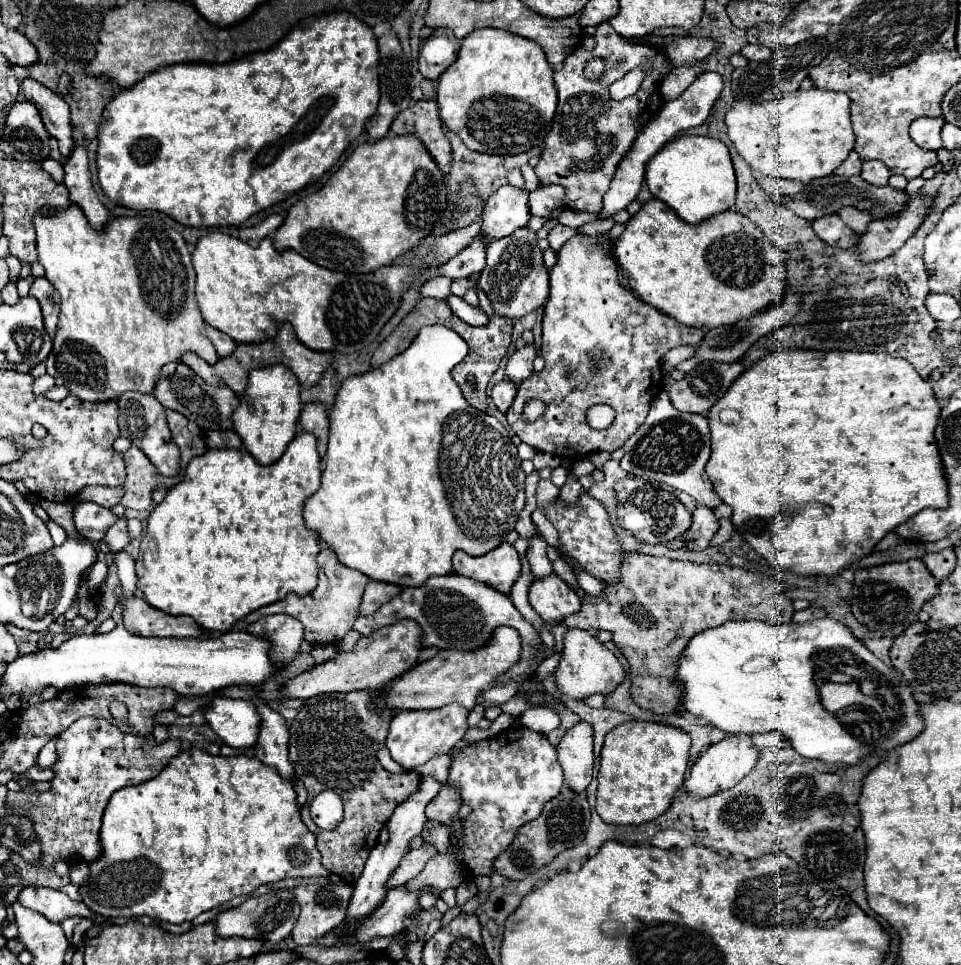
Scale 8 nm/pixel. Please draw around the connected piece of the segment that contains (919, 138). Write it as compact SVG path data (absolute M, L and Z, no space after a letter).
M919 117L911 123L909 135L919 147L937 151L941 147L939 133L941 133L943 123L945 123L945 119L941 119L941 117Z

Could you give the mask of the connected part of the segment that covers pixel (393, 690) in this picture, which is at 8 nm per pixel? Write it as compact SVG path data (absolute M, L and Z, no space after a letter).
M495 627L485 647L479 647L475 651L439 651L437 657L423 661L405 675L397 677L389 687L389 695L385 695L385 703L399 711L439 709L441 705L457 701L471 711L477 705L481 693L489 689L497 681L497 677L505 675L513 665L519 663L521 647L521 635L513 627Z

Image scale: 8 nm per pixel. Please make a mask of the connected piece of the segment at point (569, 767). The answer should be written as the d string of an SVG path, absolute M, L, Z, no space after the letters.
M579 721L575 727L567 729L557 745L557 757L567 787L583 793L593 773L593 727L587 721Z

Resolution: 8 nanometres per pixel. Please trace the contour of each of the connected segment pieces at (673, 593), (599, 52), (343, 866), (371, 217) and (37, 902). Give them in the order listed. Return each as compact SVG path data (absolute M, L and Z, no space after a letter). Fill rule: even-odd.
M625 553L621 561L621 575L617 583L605 583L603 593L593 597L585 595L581 599L581 611L563 619L567 627L579 629L607 629L613 633L615 645L627 657L631 665L633 699L643 709L653 713L677 713L683 711L681 699L677 699L677 683L673 683L675 657L685 649L685 643L703 629L719 627L731 619L757 619L771 625L789 623L793 617L793 605L785 597L785 585L767 575L743 571L739 567L717 565L717 563L685 563L671 561L667 557L651 557L643 553Z
M601 23L595 31L595 49L573 51L561 71L555 71L555 85L559 91L559 105L553 119L553 129L545 139L545 149L541 161L535 167L535 173L543 185L563 185L567 189L565 207L577 211L599 213L603 209L603 195L609 189L609 183L615 175L617 165L629 153L641 129L657 115L663 107L663 99L659 93L659 85L669 71L669 59L665 53L649 43L627 41L609 27L609 23ZM591 57L605 57L607 71L601 81L587 81L579 75L581 65ZM651 63L651 71L643 79L639 91L627 99L613 101L609 95L609 87L613 81L625 77L633 67Z
M375 689L323 693L311 697L303 703L289 727L289 761L293 763L295 775L305 783L309 795L301 809L303 823L317 837L321 865L349 885L359 879L371 849L377 845L379 831L389 821L395 807L409 799L409 795L413 795L421 783L421 775L417 771L403 771L395 775L383 769L377 759L393 717L393 709L373 707L381 701L383 693L383 689ZM325 789L335 791L345 807L341 825L331 831L317 827L309 815L309 801Z
M387 135L375 143L355 147L343 167L329 177L329 181L315 193L297 201L285 223L275 233L275 247L279 251L293 249L305 259L343 273L371 273L379 267L391 265L397 257L413 249L429 231L437 229L447 213L447 183L437 161L427 151L417 135Z
M25 887L19 893L19 903L23 907L29 907L33 911L39 911L43 917L51 919L53 923L61 923L67 917L81 915L81 917L91 917L93 921L101 921L101 917L93 915L85 903L69 899L65 893L59 889L51 887Z

